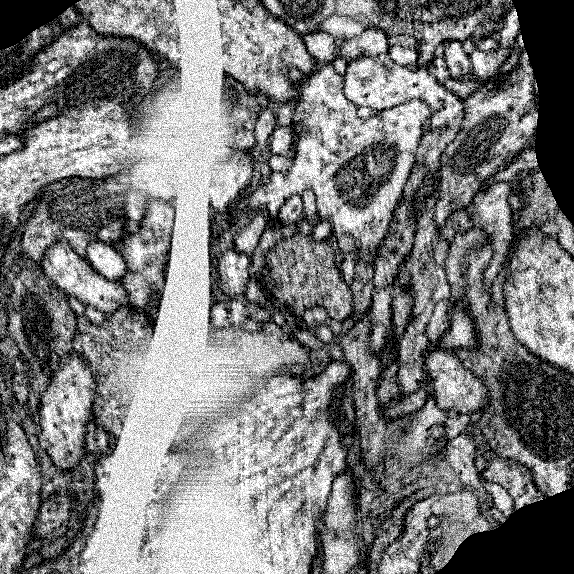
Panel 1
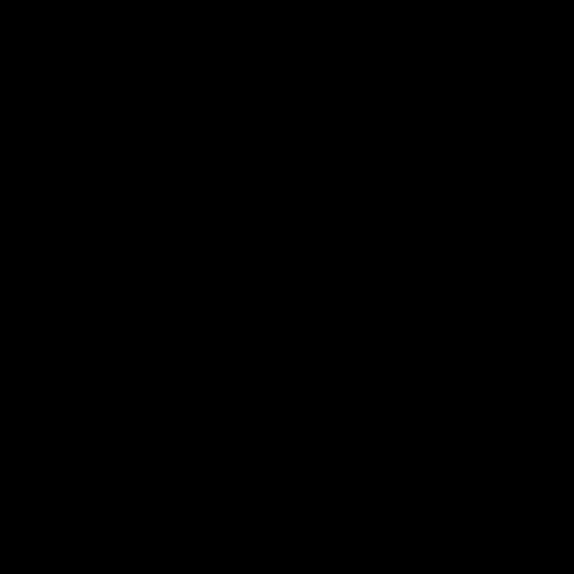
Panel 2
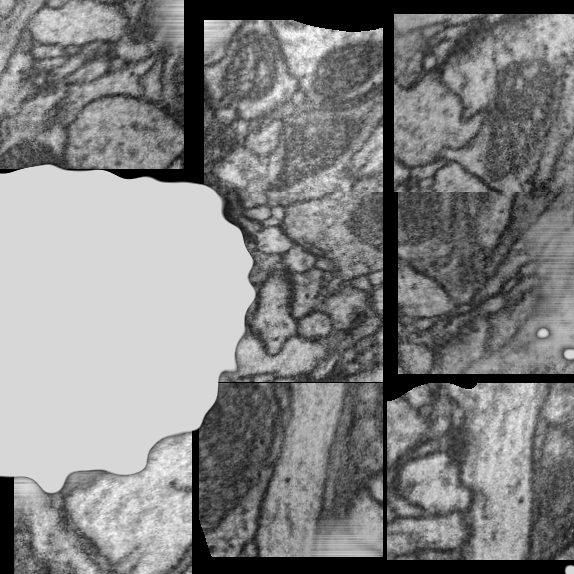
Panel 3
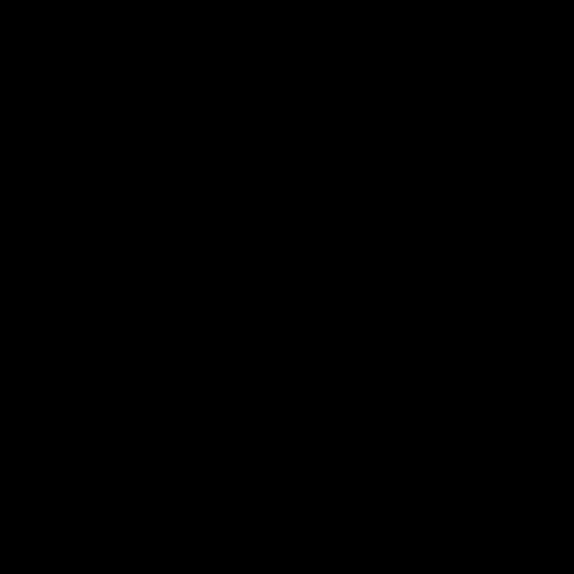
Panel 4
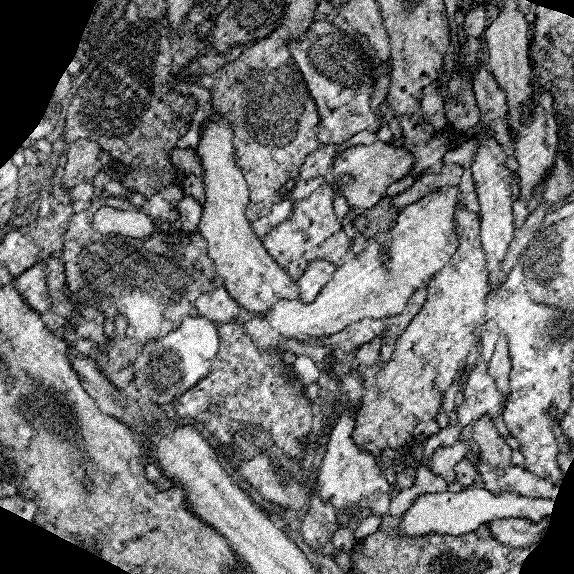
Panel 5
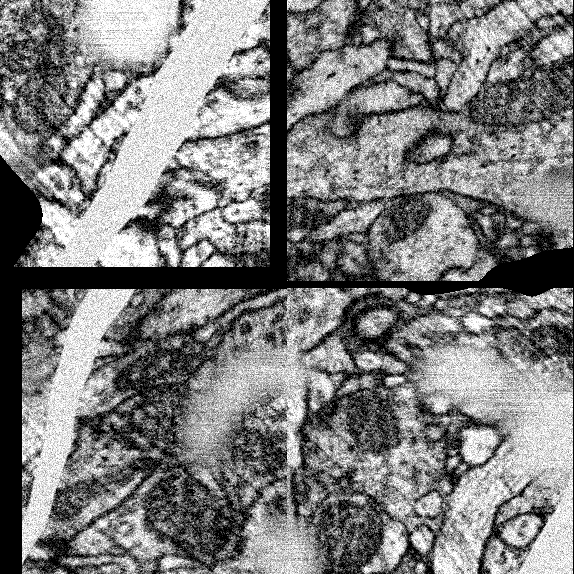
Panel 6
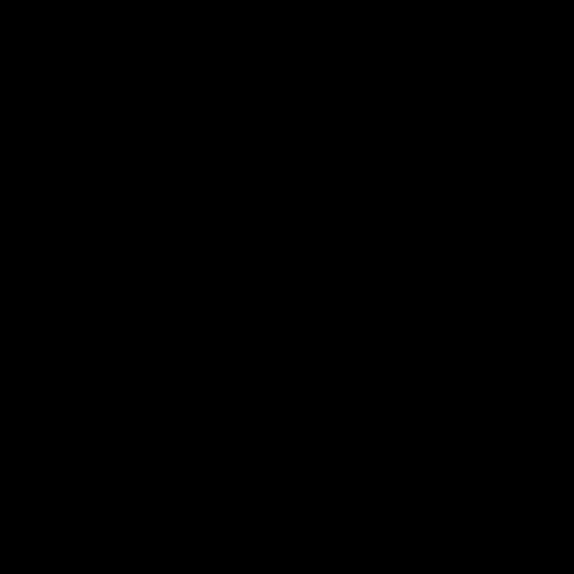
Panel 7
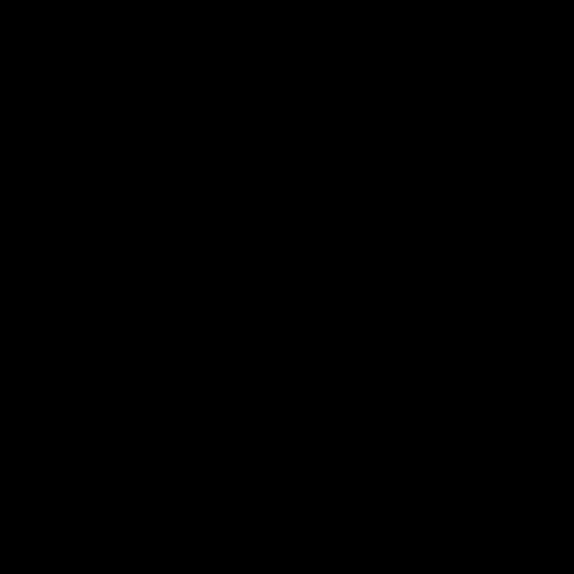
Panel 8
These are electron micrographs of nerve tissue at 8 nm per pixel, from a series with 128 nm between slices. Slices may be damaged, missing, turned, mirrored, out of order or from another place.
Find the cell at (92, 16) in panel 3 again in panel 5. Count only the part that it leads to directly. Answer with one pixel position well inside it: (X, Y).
(424, 242)

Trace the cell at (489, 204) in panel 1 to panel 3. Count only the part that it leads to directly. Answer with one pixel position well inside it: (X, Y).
(126, 81)

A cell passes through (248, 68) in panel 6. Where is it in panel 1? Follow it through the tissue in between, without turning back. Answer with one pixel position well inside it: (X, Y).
(234, 270)

